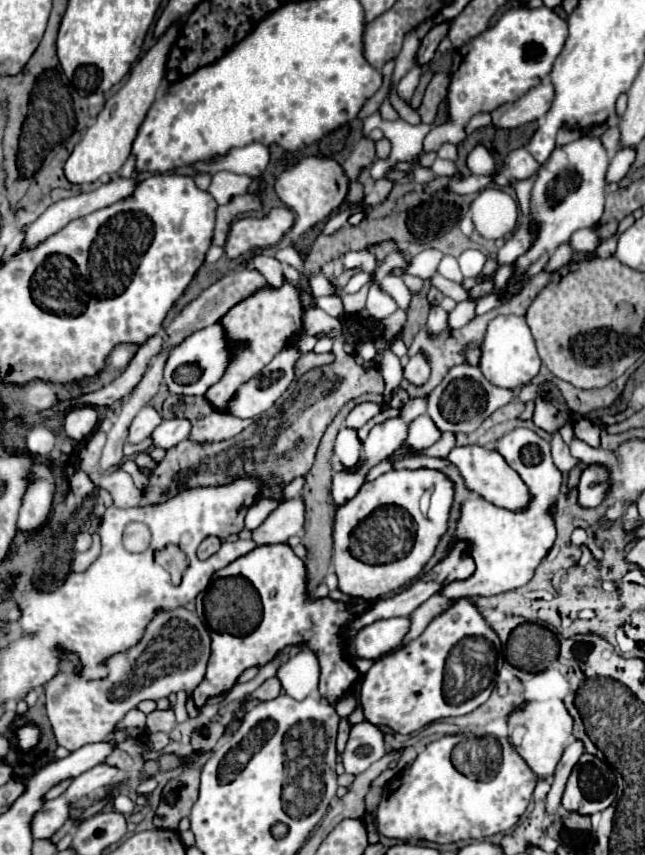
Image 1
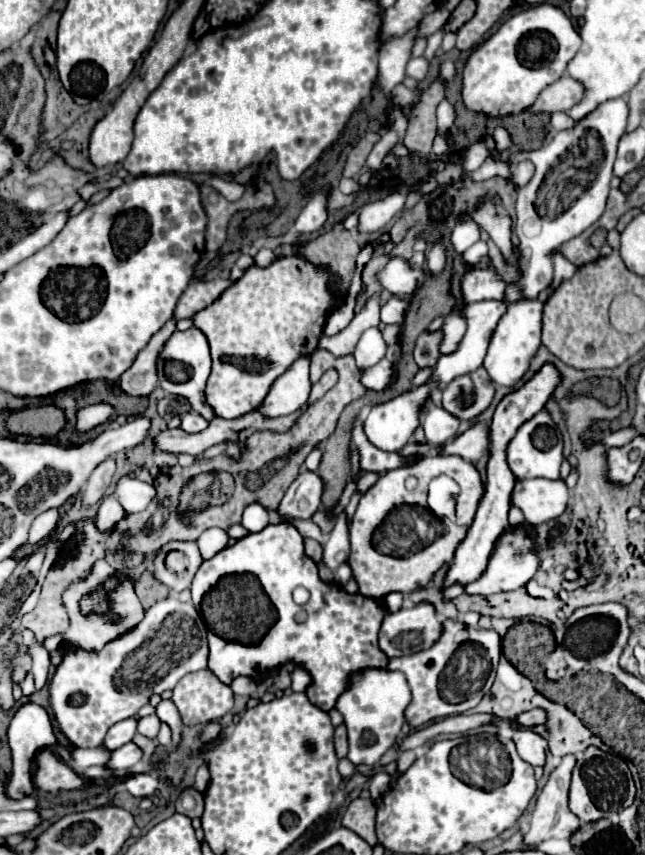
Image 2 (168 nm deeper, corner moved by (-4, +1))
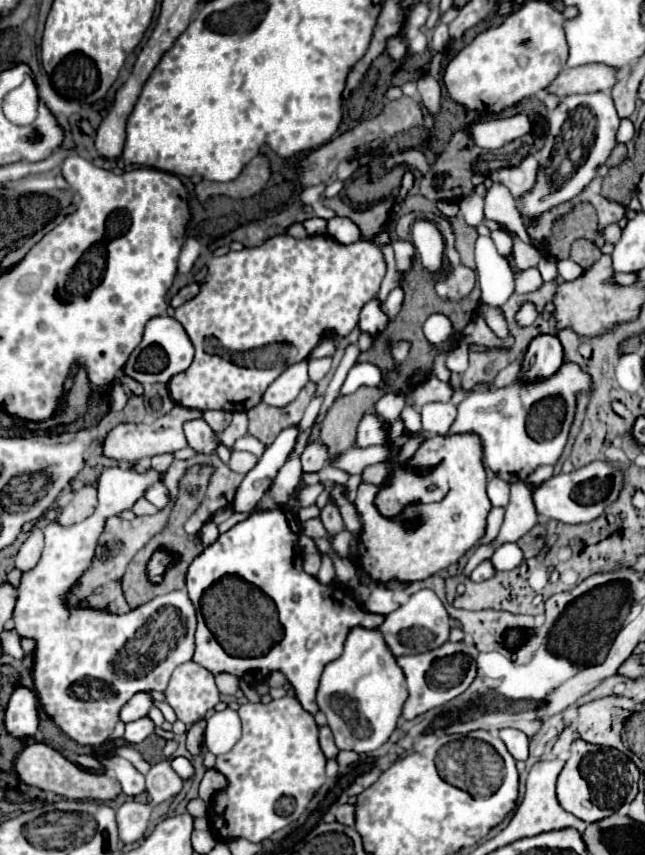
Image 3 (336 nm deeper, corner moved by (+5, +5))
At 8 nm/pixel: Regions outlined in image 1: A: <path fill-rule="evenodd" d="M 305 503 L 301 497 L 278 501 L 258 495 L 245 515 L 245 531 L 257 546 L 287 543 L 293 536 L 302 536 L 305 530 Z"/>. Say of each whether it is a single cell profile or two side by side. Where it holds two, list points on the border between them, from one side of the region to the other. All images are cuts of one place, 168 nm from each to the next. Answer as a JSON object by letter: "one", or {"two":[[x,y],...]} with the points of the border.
{"A":{"two":[[278,505],[262,522],[248,531]]}}

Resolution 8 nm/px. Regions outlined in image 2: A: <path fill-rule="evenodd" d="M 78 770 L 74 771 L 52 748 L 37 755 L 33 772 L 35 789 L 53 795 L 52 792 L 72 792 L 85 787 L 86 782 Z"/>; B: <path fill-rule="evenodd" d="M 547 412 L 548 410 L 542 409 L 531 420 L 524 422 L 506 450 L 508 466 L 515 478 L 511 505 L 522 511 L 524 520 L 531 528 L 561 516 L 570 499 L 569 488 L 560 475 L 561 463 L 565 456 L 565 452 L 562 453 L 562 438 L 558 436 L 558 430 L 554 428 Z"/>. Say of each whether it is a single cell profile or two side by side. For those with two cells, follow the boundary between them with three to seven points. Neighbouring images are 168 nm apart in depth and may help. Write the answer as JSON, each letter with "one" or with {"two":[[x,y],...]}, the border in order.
{"A":"one","B":{"two":[[515,479],[524,477],[527,479],[534,477],[545,477],[552,480],[560,479]]}}

